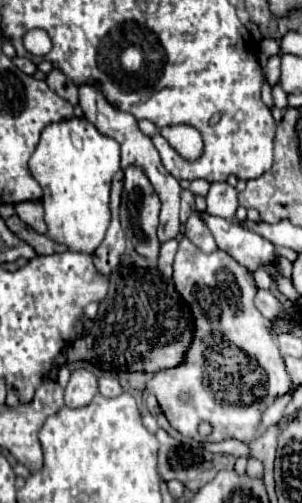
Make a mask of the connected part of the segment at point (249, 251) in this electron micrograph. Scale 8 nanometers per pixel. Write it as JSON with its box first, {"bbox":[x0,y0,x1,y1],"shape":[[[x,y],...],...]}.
{"bbox":[201,212,275,270],"shape":[[[207,212],[201,214],[203,222],[211,230],[217,246],[243,264],[247,270],[257,270],[263,262],[275,262],[275,248],[269,240],[261,238],[261,234],[243,228],[235,220],[217,218]]]}

